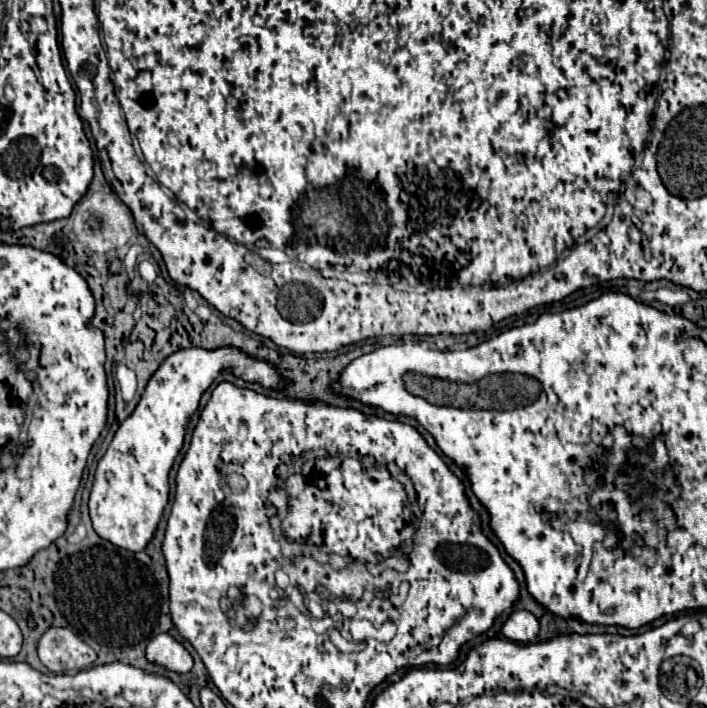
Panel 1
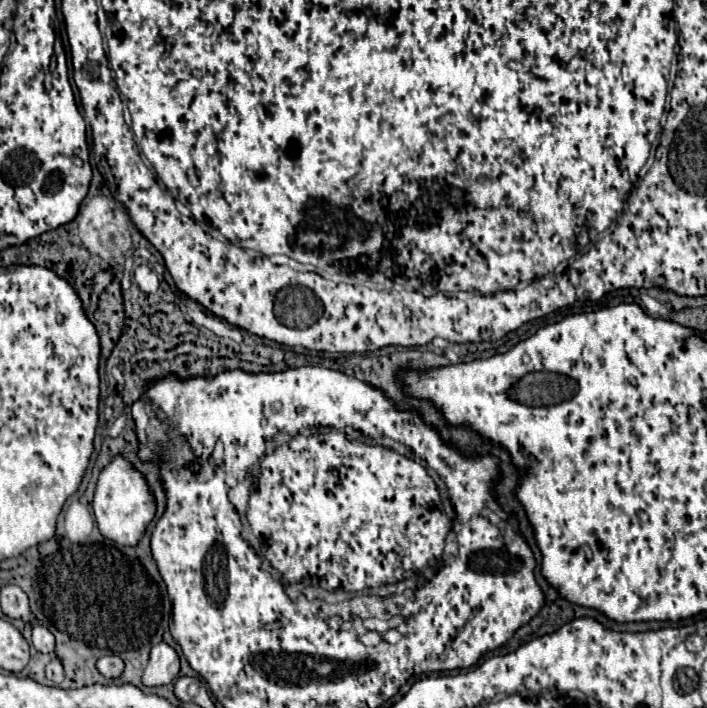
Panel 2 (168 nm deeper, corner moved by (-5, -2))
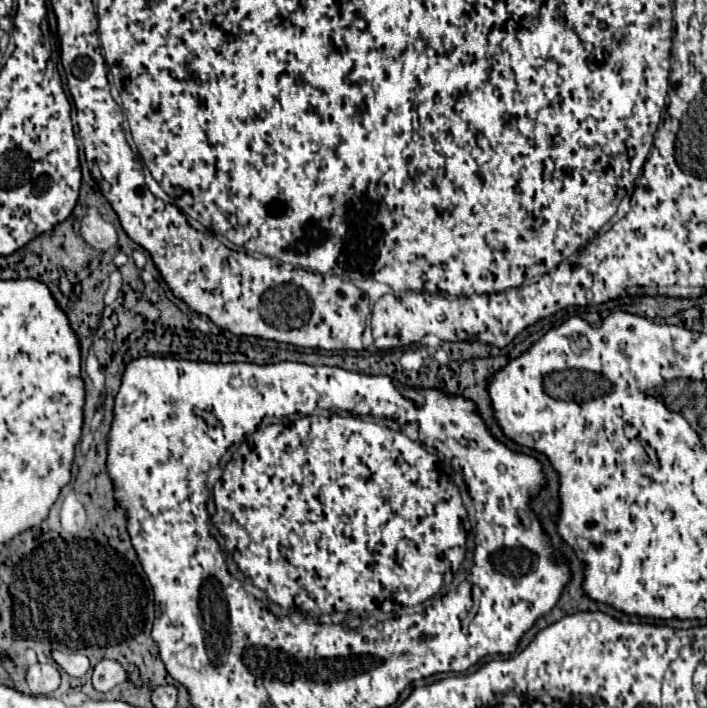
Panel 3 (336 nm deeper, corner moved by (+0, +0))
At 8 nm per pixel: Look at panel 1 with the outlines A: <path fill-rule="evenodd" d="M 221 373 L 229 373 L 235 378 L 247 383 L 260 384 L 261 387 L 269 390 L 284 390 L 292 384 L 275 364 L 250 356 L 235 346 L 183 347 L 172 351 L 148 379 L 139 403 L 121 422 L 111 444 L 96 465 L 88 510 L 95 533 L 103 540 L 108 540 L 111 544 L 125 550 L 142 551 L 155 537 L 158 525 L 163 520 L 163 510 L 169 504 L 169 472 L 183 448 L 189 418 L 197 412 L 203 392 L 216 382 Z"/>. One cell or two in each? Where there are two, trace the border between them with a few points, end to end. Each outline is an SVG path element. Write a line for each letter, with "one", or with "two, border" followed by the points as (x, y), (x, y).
A: one

